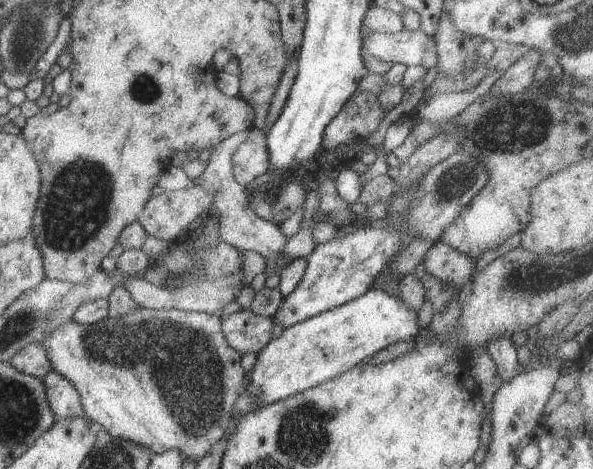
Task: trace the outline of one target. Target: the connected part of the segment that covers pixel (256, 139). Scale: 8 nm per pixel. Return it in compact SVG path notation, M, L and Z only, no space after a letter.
M253 127L249 138L234 152L233 176L241 186L246 187L256 177L269 171L269 167L265 131Z

